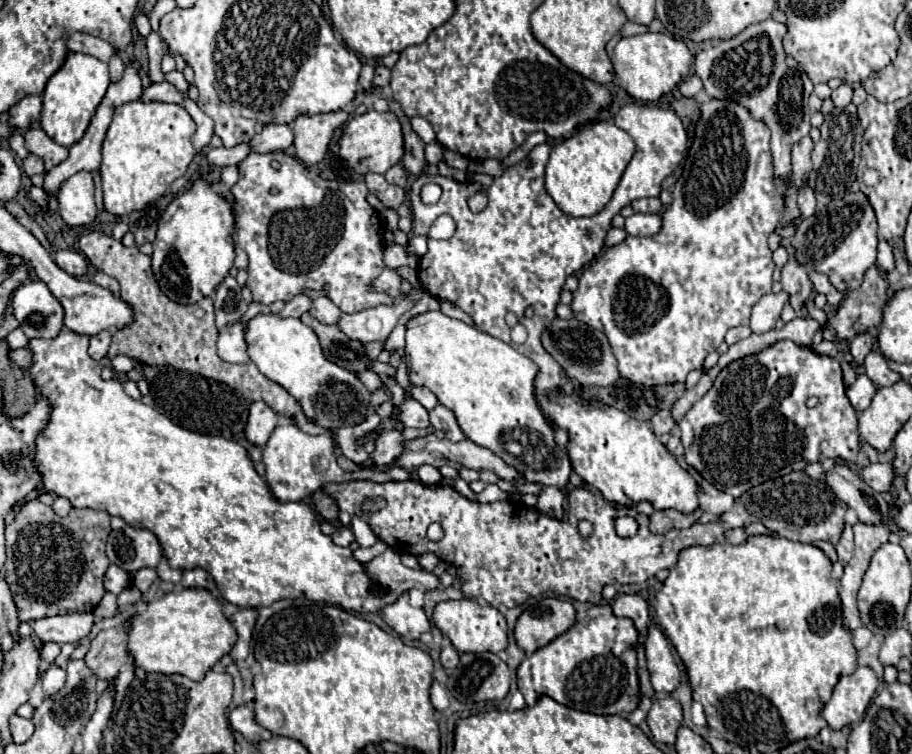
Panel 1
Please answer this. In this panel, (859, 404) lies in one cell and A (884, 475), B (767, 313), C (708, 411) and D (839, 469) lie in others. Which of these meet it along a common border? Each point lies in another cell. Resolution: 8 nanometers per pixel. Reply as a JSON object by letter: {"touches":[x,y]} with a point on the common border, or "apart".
{"A":"apart","B":"apart","C":{"touches":[849,402]},"D":"apart"}

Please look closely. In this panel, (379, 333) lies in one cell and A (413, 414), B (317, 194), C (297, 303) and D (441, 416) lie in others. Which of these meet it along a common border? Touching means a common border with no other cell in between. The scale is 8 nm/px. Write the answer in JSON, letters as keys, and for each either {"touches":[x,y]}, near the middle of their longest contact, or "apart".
{"A":"apart","B":{"touches":[368,308]},"C":"apart","D":"apart"}

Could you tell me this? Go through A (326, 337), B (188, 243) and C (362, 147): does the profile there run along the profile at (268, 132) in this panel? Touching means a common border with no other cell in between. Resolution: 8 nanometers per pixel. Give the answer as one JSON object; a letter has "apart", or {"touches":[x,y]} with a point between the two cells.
{"A":"apart","B":"apart","C":"apart"}

